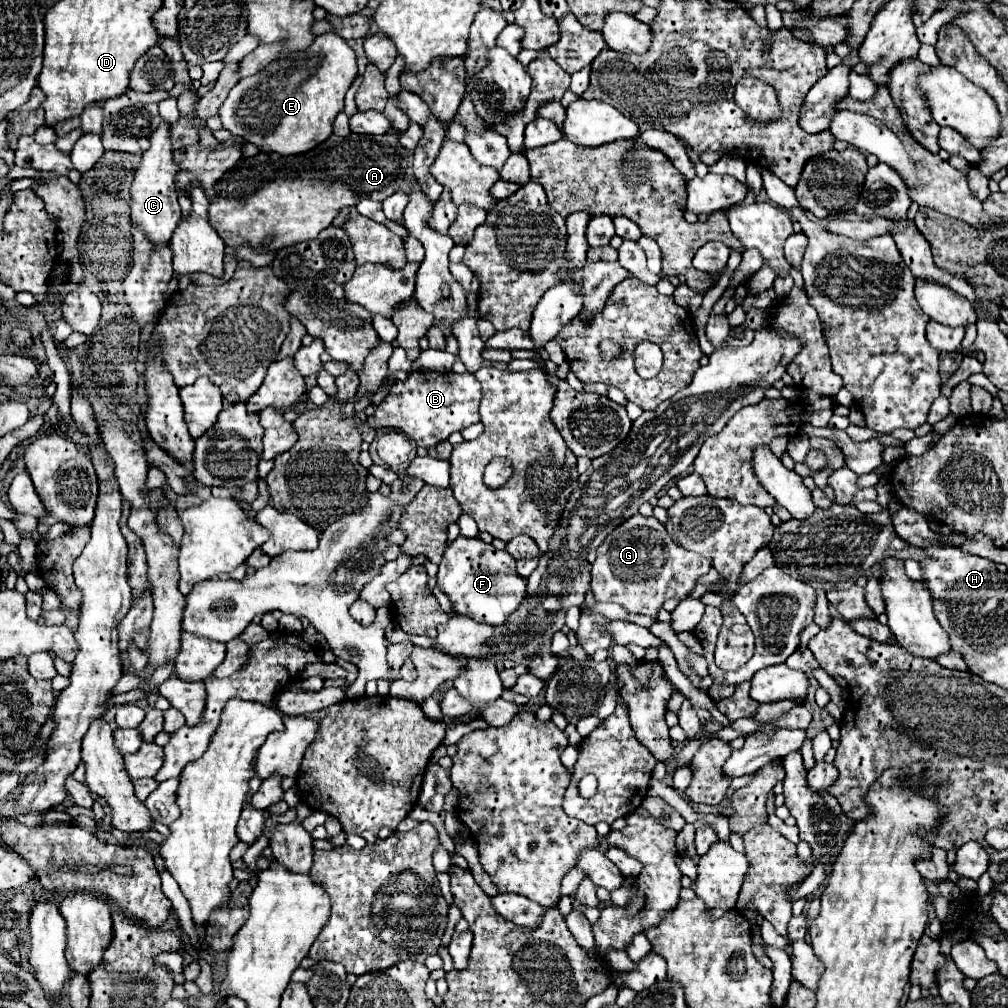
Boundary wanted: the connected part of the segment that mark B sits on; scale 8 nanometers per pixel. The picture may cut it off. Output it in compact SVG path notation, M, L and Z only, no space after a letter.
M411 372L407 380L397 382L389 390L387 398L377 406L367 424L375 430L403 430L417 446L431 448L437 442L447 440L449 434L461 432L463 428L479 422L479 402L481 384L469 372Z

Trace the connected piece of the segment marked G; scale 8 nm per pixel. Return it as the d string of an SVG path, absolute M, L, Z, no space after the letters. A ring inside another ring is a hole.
M635 514L617 526L605 544L597 546L597 558L591 568L591 590L599 602L615 602L631 614L657 616L667 598L683 600L697 586L697 580L711 570L707 558L673 544L665 526L653 518Z

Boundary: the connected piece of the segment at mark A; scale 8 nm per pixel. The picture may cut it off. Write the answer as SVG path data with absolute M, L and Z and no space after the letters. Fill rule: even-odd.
M331 134L323 144L319 144L317 148L305 152L305 154L297 154L297 156L279 156L279 154L257 154L253 158L249 158L249 168L245 164L237 164L235 168L227 170L223 174L221 180L217 180L215 184L215 190L217 190L217 200L211 202L209 206L209 224L217 230L217 234L223 238L225 246L233 246L233 248L241 248L241 246L249 246L253 248L255 252L269 252L269 250L281 250L285 246L291 246L291 244L297 244L297 242L305 242L305 240L313 240L323 228L331 226L333 218L337 216L339 208L341 206L355 206L359 200L363 198L371 198L371 200L379 200L383 202L387 196L391 196L393 192L397 192L407 176L407 166L409 166L409 158L411 158L411 152L407 148L403 148L399 144L399 136L397 134L383 134L383 136L365 136L365 134L349 134L345 138L341 136L335 136ZM271 238L271 242L265 246L265 240Z

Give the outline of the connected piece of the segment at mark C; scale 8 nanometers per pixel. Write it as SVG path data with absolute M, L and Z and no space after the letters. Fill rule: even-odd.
M163 120L159 128L151 132L149 144L149 150L141 154L141 162L135 168L135 180L131 184L131 222L145 232L151 244L165 246L181 220L181 208L175 192L175 174L179 166L173 158L171 124L167 120Z

